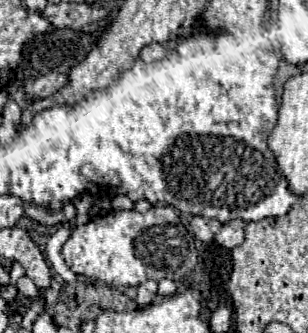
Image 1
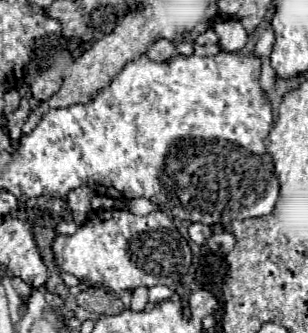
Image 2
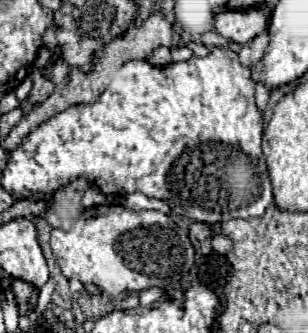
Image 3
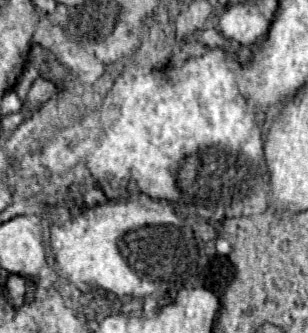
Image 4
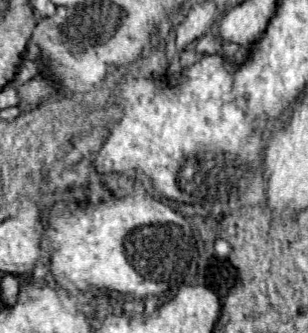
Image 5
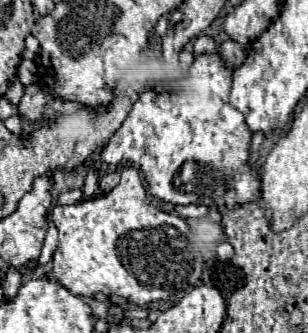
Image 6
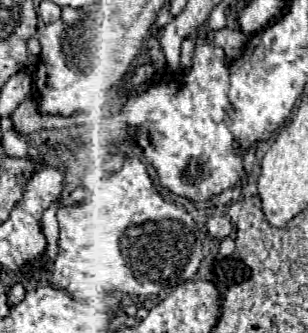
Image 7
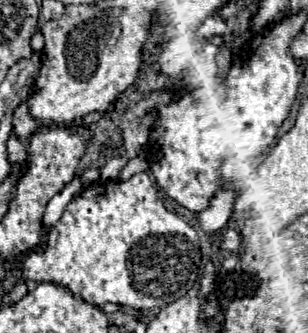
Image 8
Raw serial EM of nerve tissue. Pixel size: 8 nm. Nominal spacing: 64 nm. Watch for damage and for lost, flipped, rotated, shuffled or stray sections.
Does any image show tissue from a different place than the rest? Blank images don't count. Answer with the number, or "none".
none

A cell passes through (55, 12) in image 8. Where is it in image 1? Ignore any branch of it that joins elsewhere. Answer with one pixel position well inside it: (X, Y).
(36, 1)

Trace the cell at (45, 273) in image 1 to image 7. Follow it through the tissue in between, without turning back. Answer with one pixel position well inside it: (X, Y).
(19, 241)

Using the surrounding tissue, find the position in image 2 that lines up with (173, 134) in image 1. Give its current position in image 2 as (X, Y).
(163, 137)

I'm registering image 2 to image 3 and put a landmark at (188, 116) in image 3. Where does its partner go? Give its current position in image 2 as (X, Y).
(181, 116)

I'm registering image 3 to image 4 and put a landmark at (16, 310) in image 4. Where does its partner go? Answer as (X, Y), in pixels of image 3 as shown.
(21, 315)

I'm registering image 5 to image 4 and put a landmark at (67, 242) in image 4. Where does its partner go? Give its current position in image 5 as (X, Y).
(66, 243)

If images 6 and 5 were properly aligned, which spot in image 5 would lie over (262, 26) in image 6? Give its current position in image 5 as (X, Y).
(261, 27)

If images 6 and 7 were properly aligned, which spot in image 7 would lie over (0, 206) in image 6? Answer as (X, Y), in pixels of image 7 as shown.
(0, 214)

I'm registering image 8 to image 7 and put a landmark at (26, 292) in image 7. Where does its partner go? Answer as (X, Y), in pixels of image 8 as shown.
(28, 291)

